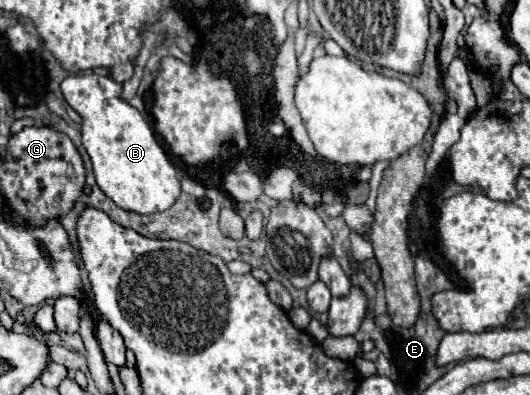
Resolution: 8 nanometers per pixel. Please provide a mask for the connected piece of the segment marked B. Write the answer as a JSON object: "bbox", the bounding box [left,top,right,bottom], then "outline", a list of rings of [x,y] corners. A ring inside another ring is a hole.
{"bbox":[61,73,179,215],"outline":[[[79,73],[79,75],[69,75],[61,83],[61,91],[63,91],[65,101],[83,119],[83,123],[81,123],[81,143],[91,157],[95,181],[101,187],[101,191],[125,211],[135,211],[135,213],[147,215],[147,213],[159,213],[159,211],[169,209],[175,203],[175,199],[179,197],[179,171],[167,157],[163,147],[157,143],[155,133],[149,127],[149,123],[143,119],[143,115],[135,107],[131,107],[129,103],[125,103],[121,99],[123,85],[113,81],[107,75]]]}

